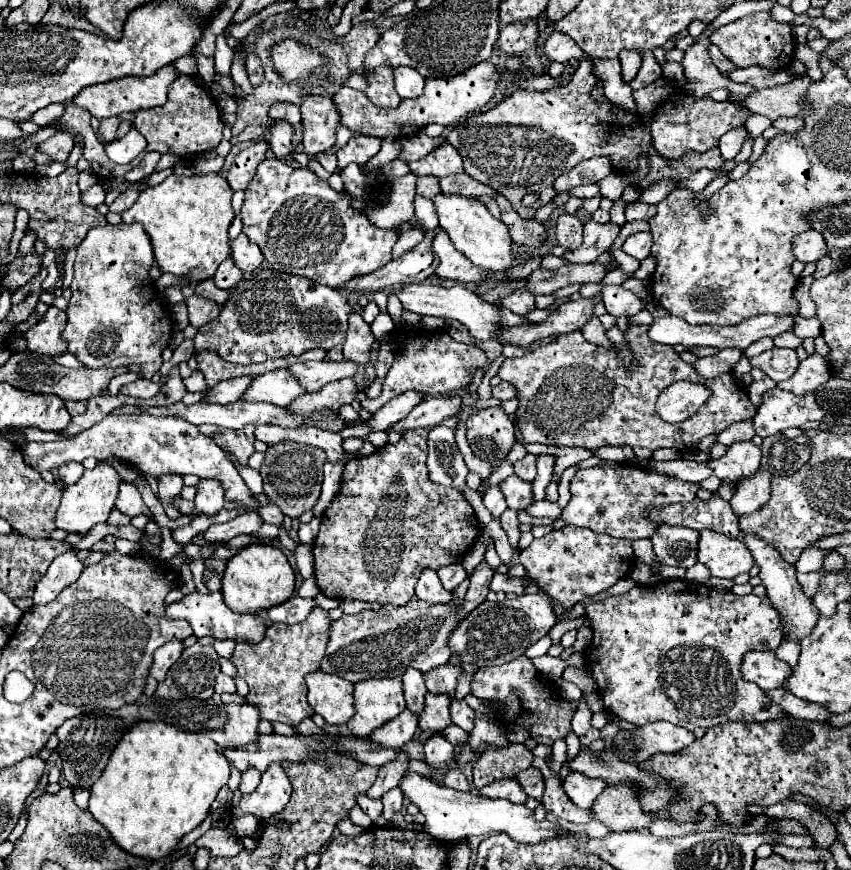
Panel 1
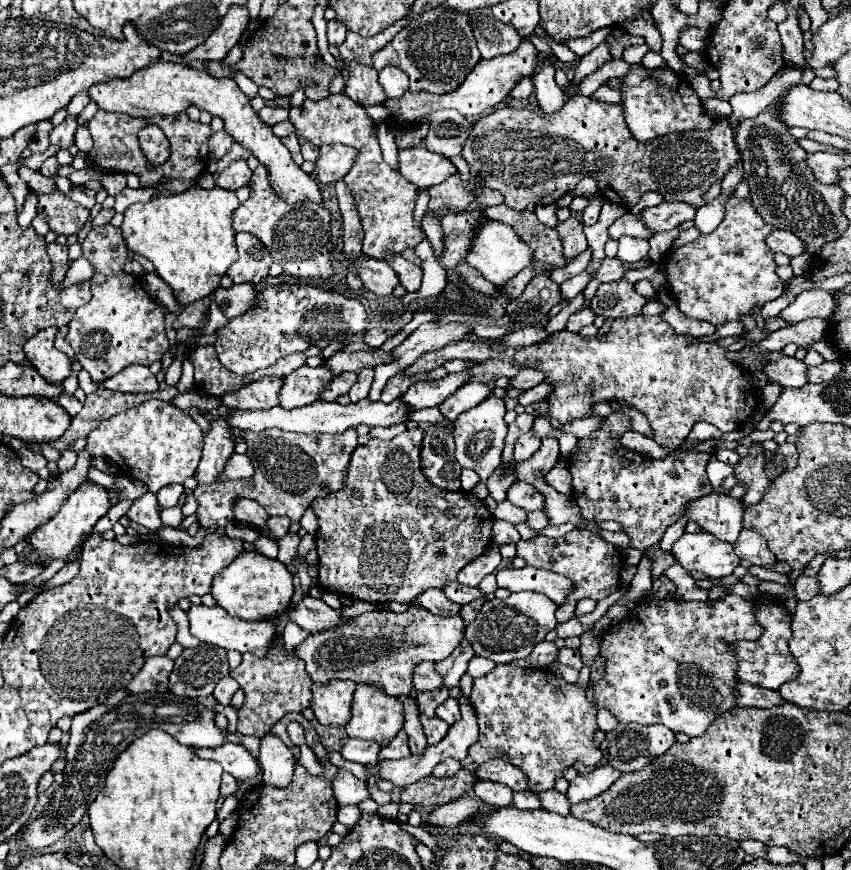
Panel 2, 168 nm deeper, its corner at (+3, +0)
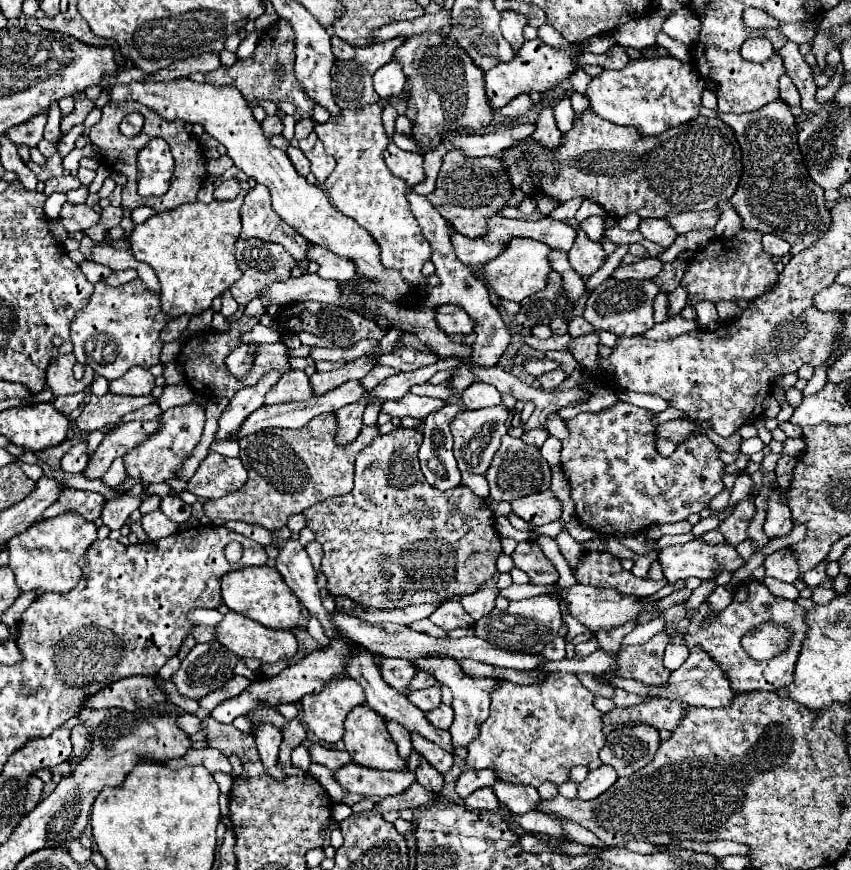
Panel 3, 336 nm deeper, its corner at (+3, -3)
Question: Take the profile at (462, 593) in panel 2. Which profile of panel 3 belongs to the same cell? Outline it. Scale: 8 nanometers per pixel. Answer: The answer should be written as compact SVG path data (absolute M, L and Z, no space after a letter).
M480 587L478 591L474 591L472 595L462 597L462 605L464 609L470 613L472 619L480 619L484 615L488 615L494 609L494 599L498 595L498 589L490 589L490 587Z

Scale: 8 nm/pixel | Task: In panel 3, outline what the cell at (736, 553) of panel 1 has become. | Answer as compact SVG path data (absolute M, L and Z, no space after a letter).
M692 539L684 545L672 545L660 551L660 565L670 583L678 579L714 579L722 571L736 571L744 561L728 543L710 545L702 539Z

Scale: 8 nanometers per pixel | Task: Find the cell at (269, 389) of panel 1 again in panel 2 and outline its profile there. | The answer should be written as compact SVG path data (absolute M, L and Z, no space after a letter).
M324 366L298 368L296 372L286 376L284 388L280 392L280 406L290 410L290 408L300 408L300 406L318 402L320 394L334 378L336 378L336 374Z

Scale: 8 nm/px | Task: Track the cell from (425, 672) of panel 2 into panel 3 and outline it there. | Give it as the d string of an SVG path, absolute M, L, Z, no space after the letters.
M386 659L380 667L380 673L390 687L404 693L410 689L410 681L418 671L416 667L412 667L412 661L408 659Z

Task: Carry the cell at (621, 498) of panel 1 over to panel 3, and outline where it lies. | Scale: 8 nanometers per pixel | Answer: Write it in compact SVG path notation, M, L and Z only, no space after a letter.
M618 401L616 405L600 411L600 413L580 413L576 415L574 419L568 419L566 421L566 427L570 429L570 437L566 441L562 441L562 471L564 475L568 477L570 481L570 495L576 503L576 517L592 527L594 531L602 533L602 535L616 535L616 533L642 533L646 531L648 527L652 525L664 525L664 523L676 523L676 521L684 521L688 515L692 513L700 513L702 509L708 507L708 503L724 489L724 483L722 483L722 473L724 473L724 461L718 457L720 455L720 449L708 439L708 437L690 437L686 439L684 443L680 443L676 447L676 451L670 455L670 457L662 457L658 451L656 451L656 439L654 439L654 423L650 421L652 417L652 411L648 409L640 409L636 405L630 405L630 403L624 403L624 401Z

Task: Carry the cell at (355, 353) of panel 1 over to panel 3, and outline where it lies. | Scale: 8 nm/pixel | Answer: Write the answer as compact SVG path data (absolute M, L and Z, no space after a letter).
M362 395L362 399L358 399L356 403L350 403L346 407L342 407L340 411L336 411L336 419L338 419L338 443L350 443L354 441L354 437L360 433L362 429L362 415L366 409L366 395Z

